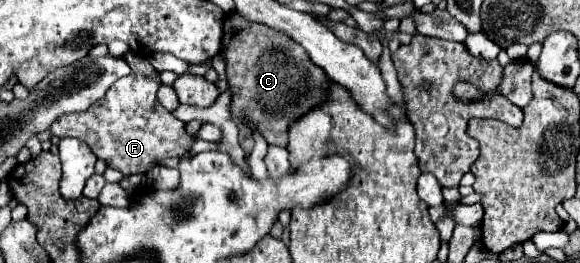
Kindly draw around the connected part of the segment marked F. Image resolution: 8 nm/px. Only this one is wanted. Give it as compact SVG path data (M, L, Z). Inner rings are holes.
M129 73L127 77L121 77L97 103L93 103L87 111L79 111L73 115L61 115L51 127L51 133L59 139L63 137L77 137L85 141L95 157L103 159L109 167L119 169L123 175L141 175L147 173L157 161L167 157L183 157L189 153L193 145L193 137L187 135L185 123L175 119L157 99L157 89L161 87L159 73L155 75L143 75L143 73Z

